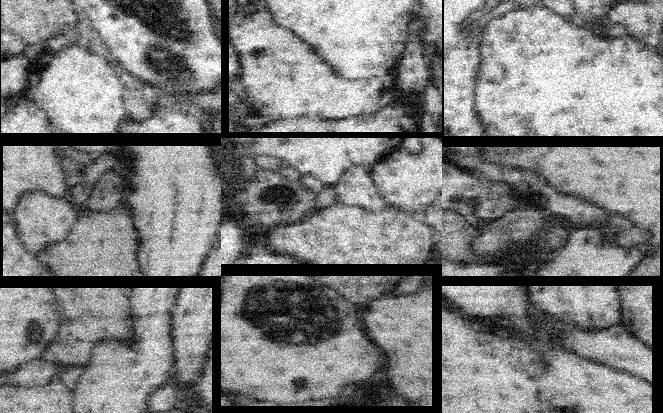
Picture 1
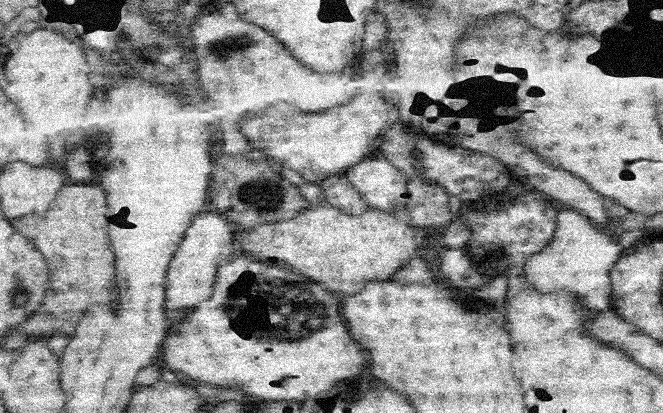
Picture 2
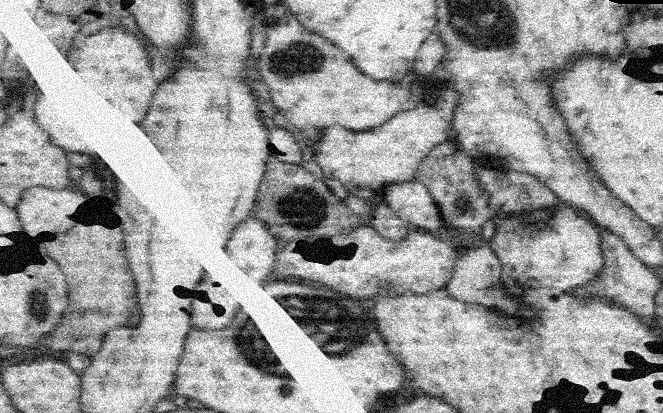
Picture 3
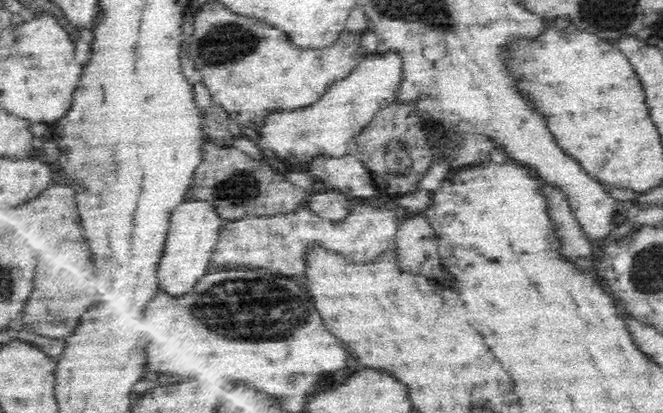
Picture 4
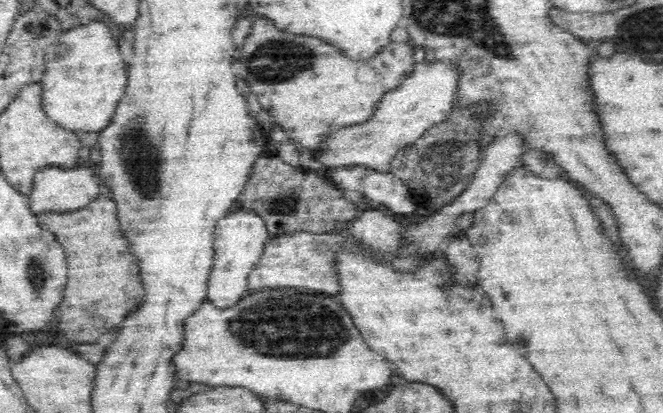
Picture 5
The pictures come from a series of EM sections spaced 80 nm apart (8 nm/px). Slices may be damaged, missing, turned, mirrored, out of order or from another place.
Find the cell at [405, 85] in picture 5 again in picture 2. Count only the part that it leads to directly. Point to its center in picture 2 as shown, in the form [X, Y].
[316, 145]

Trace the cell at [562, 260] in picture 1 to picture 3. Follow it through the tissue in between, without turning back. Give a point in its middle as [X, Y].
[626, 281]

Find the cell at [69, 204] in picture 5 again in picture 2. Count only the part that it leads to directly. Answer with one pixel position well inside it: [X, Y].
[22, 190]

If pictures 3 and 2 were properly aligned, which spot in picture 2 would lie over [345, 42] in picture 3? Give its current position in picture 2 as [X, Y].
[285, 26]

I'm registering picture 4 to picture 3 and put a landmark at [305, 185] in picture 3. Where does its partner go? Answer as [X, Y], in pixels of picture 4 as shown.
[237, 168]

